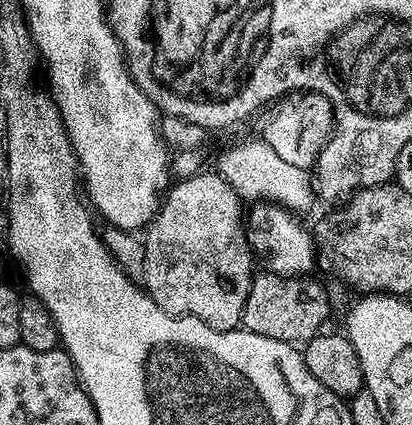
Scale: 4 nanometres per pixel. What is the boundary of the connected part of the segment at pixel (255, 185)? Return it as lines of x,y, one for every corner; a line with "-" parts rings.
261,138
225,151
215,165
215,170
243,200
279,204
296,214
304,214
317,200
312,173
279,158
270,144

